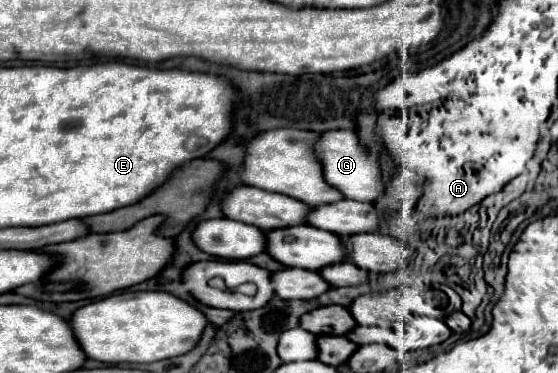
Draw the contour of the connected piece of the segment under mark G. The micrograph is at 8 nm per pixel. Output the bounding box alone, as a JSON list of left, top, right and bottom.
[317,130,381,200]

